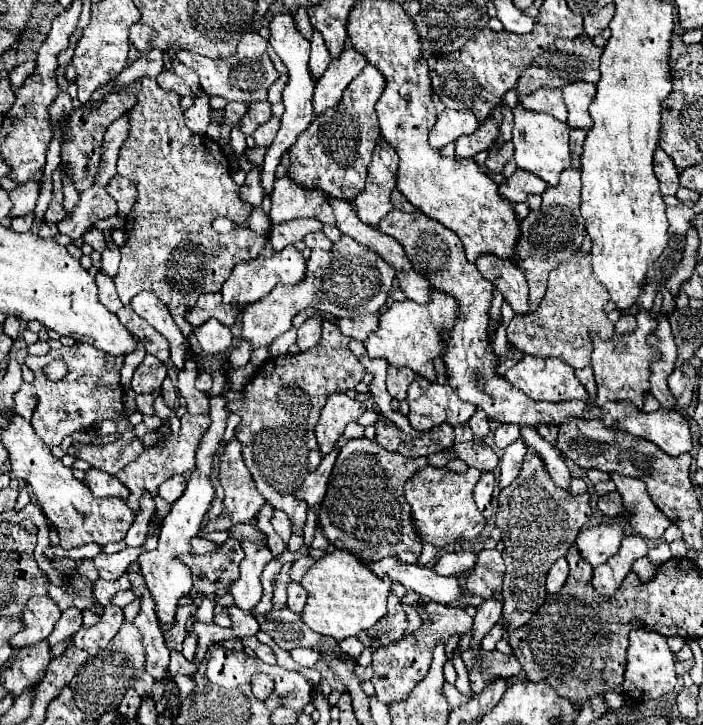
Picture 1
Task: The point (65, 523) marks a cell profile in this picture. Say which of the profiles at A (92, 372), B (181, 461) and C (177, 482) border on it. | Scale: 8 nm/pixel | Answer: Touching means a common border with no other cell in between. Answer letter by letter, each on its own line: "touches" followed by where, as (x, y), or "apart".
A: touches (38, 435)
B: touches (129, 507)
C: apart

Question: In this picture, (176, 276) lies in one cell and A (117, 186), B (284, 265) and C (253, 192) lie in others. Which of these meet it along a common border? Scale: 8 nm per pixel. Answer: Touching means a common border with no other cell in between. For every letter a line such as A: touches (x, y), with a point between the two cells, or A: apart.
A: touches (135, 187)
B: touches (243, 262)
C: touches (243, 199)

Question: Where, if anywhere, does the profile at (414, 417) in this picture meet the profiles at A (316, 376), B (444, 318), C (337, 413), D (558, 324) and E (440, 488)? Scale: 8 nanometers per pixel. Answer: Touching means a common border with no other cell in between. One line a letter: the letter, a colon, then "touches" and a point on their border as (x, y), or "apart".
A: apart
B: touches (426, 378)
C: apart
D: apart
E: apart

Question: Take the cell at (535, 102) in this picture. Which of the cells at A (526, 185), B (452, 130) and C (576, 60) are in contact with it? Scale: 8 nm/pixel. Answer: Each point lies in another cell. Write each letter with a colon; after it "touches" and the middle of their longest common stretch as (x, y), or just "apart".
A: apart
B: apart
C: touches (539, 88)

